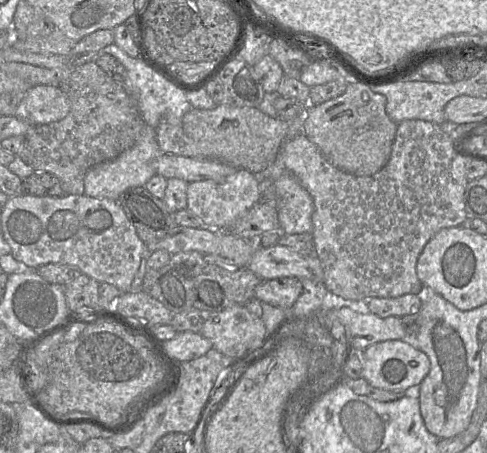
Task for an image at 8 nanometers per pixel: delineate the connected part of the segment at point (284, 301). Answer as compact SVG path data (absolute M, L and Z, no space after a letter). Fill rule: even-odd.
M295 277L262 280L255 288L255 299L290 310L302 294L302 290L301 281Z

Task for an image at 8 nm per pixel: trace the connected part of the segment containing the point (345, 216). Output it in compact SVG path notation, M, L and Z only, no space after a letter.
M409 119L399 122L397 124L397 132L392 145L390 159L379 172L372 176L355 176L338 169L323 156L318 147L311 142L303 132L294 133L294 126L292 125L291 136L282 145L280 156L286 170L298 179L300 184L309 192L313 199L312 236L316 254L323 268L323 284L340 303L364 303L373 297L394 298L406 294L418 295L425 286L417 276L416 265L425 245L440 230L462 226L467 217L464 203L465 189L469 182L466 176L467 159L454 151L452 138L442 130L441 126L430 121Z

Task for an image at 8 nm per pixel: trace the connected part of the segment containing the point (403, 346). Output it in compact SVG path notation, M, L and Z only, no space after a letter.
M387 340L375 343L361 352L362 378L376 388L406 391L419 385L430 370L428 356L419 348L403 340Z

